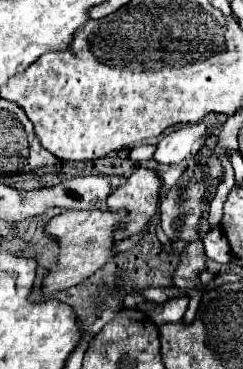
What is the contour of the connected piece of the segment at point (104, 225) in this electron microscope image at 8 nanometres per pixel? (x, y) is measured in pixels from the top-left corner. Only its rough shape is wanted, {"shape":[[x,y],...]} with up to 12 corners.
{"shape":[[66,210],[46,224],[60,240],[44,296],[112,262],[126,210]]}

